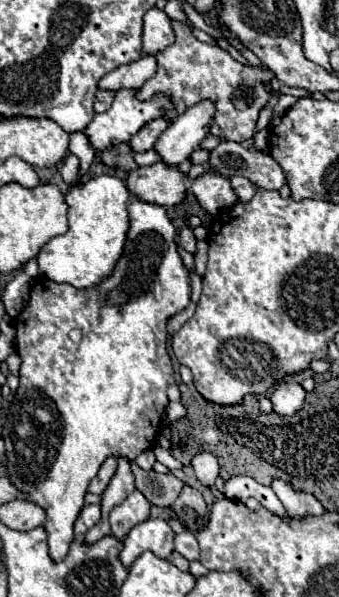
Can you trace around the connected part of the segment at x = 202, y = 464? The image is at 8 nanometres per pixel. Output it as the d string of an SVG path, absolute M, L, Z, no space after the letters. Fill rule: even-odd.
M199 453L191 459L191 467L197 475L197 479L203 483L203 485L213 485L215 483L215 477L219 475L219 465L217 465L217 459L211 455L211 453Z

